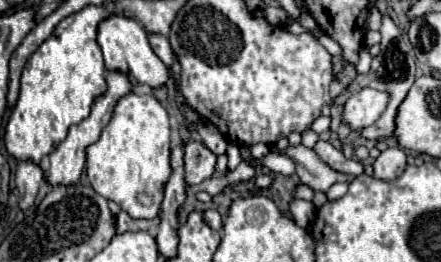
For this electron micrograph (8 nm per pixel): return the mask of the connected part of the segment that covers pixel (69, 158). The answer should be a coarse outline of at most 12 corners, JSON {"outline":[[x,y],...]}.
{"outline":[[106,72],[108,90],[90,116],[70,126],[50,154],[52,186],[72,186],[86,148],[100,138],[118,100],[132,92],[122,72]]}

